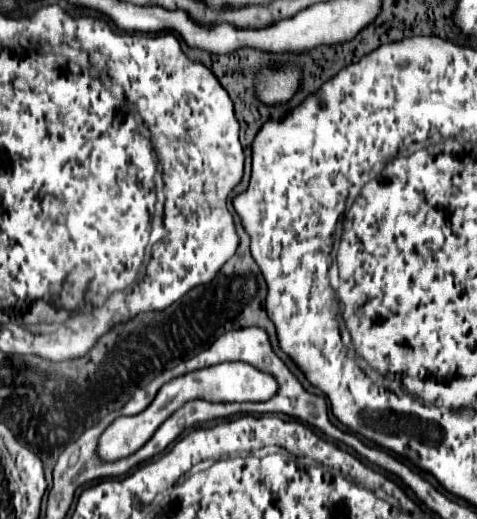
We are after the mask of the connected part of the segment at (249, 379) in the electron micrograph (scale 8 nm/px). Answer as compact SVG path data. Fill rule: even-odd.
M233 361L233 363L219 363L219 365L211 365L199 371L191 371L187 375L175 377L169 383L165 383L161 387L161 391L157 393L157 397L153 399L153 403L139 415L131 415L131 417L117 417L101 435L99 439L99 457L103 461L117 461L123 459L131 453L135 453L137 449L141 449L141 445L145 441L151 439L151 435L157 431L157 427L171 417L179 407L183 407L189 401L195 399L205 399L205 401L215 401L215 403L243 403L243 401L267 401L277 393L275 387L275 379L267 373L259 373L259 369L255 369L253 365L247 365L243 361Z

